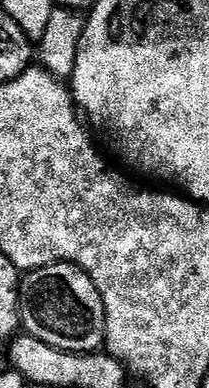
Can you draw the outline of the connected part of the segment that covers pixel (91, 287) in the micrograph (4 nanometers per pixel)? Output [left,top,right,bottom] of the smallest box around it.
[18,263,106,353]

